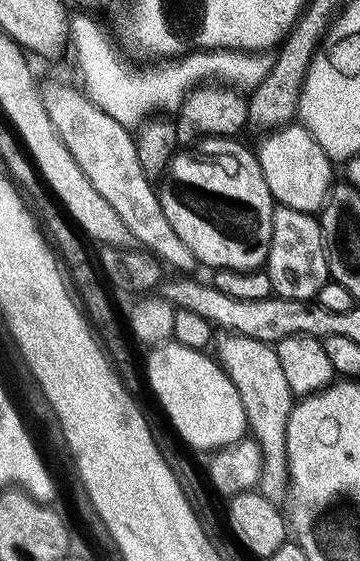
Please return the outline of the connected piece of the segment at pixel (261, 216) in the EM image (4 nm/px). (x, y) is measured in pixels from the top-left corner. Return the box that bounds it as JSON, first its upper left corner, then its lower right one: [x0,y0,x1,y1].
[157,137,276,271]

